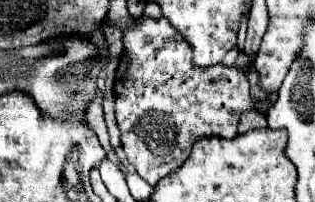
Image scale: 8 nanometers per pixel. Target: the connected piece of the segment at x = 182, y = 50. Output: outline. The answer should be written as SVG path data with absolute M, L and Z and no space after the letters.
M141 17L137 27L129 27L123 33L123 55L115 77L115 113L117 125L121 129L121 143L127 155L127 161L135 167L139 177L143 177L149 185L157 185L163 177L173 173L183 165L183 161L191 153L191 145L199 137L219 135L231 139L237 135L237 125L241 115L253 109L253 101L249 97L249 81L243 69L213 65L211 69L199 69L193 63L191 45L183 41L181 33L165 19L159 21L151 17Z

